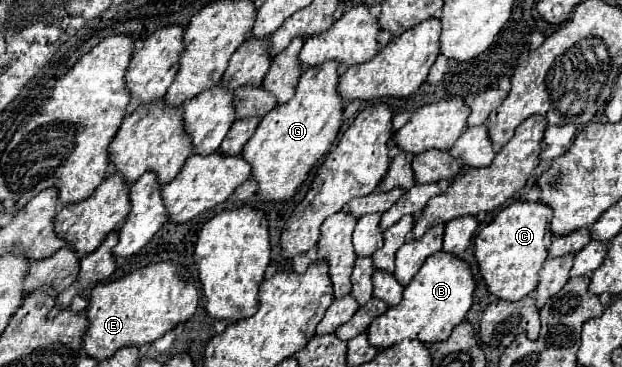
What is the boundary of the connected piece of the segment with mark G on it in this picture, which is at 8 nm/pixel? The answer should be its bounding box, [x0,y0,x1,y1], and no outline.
[241,59,345,201]

